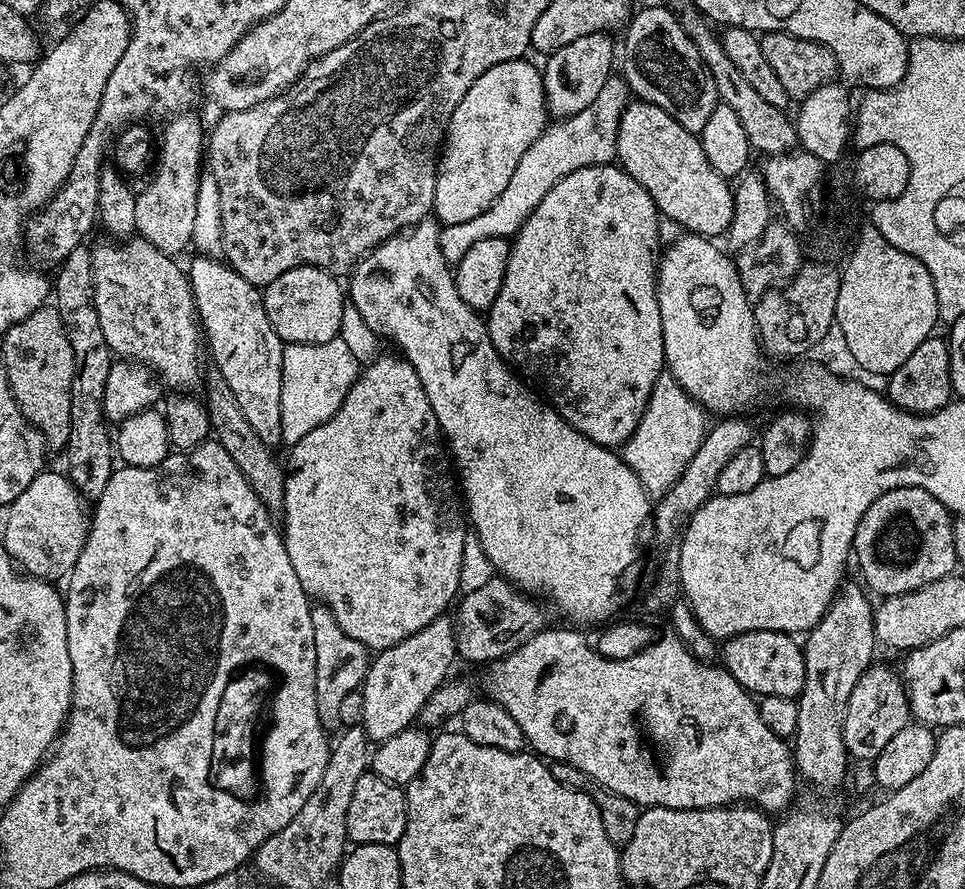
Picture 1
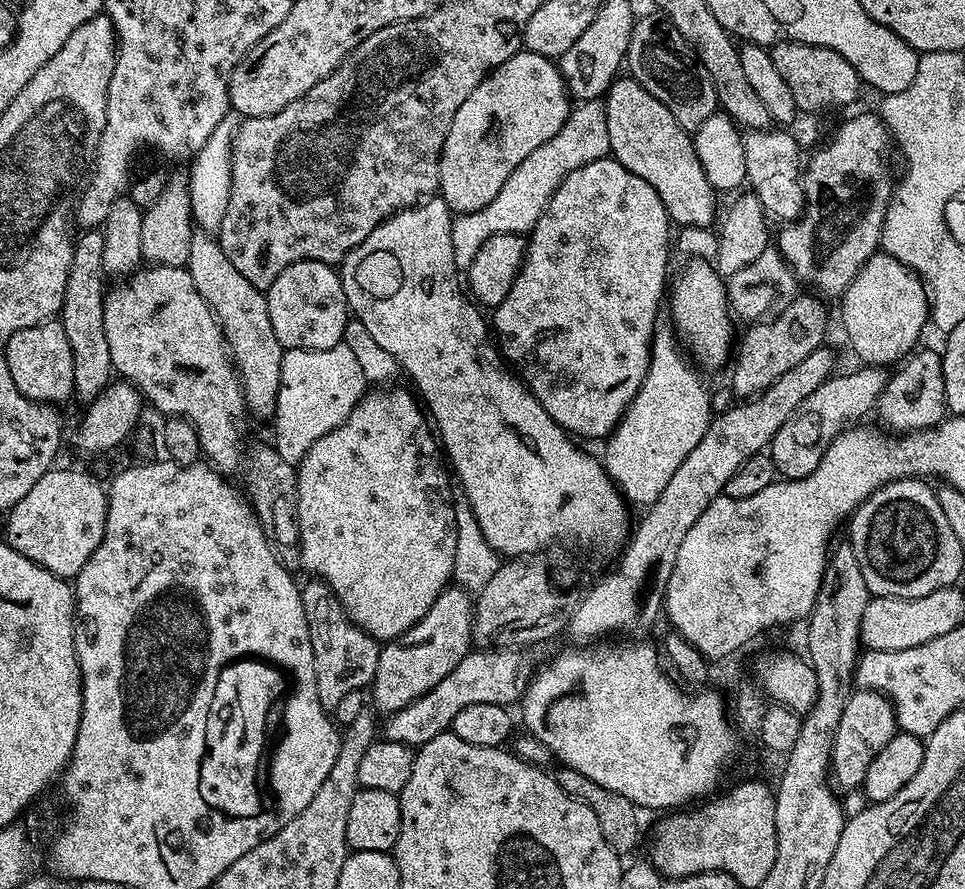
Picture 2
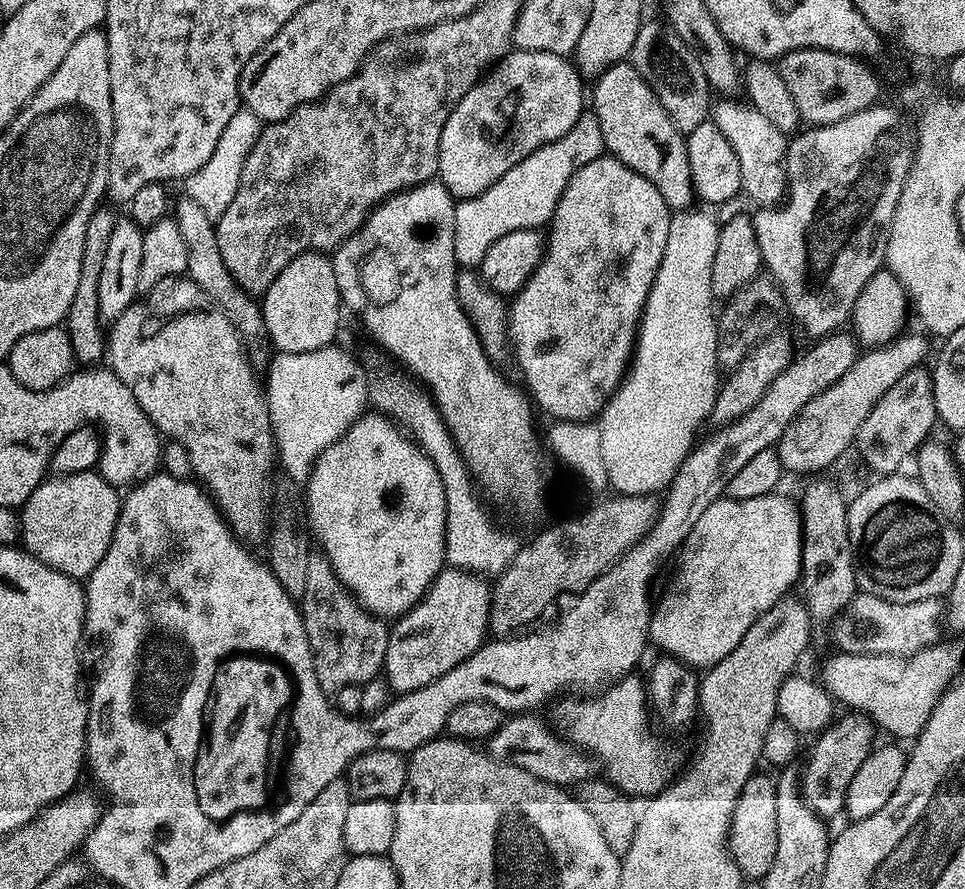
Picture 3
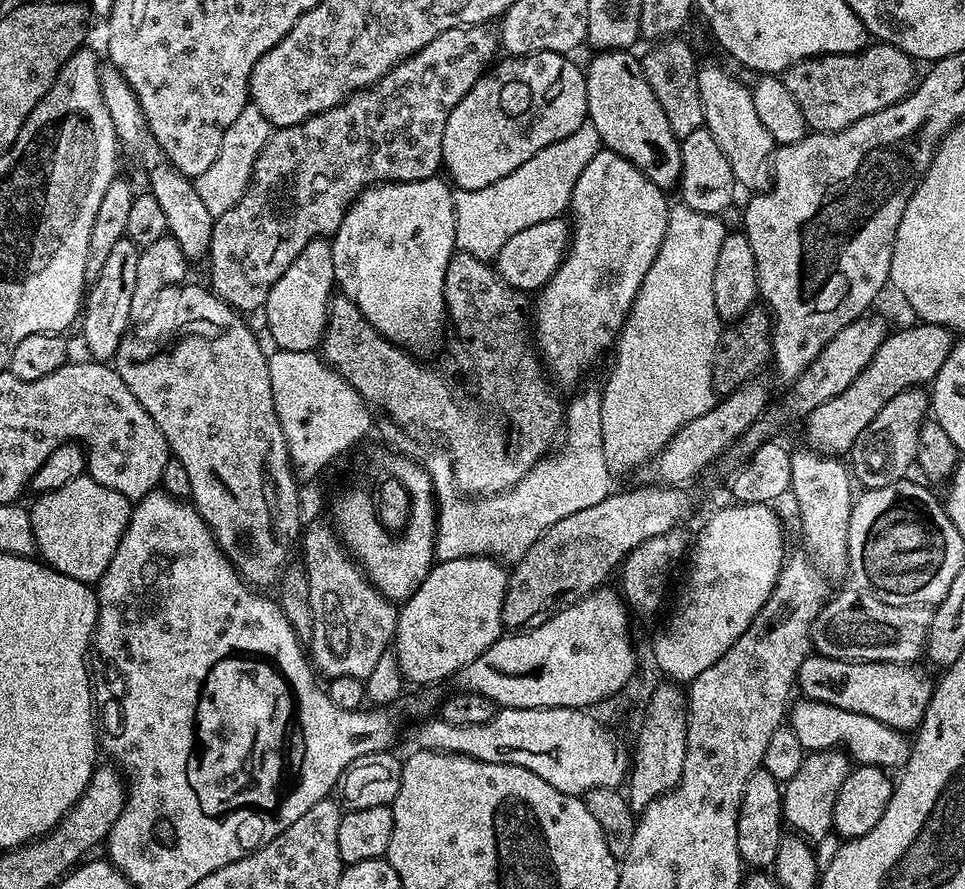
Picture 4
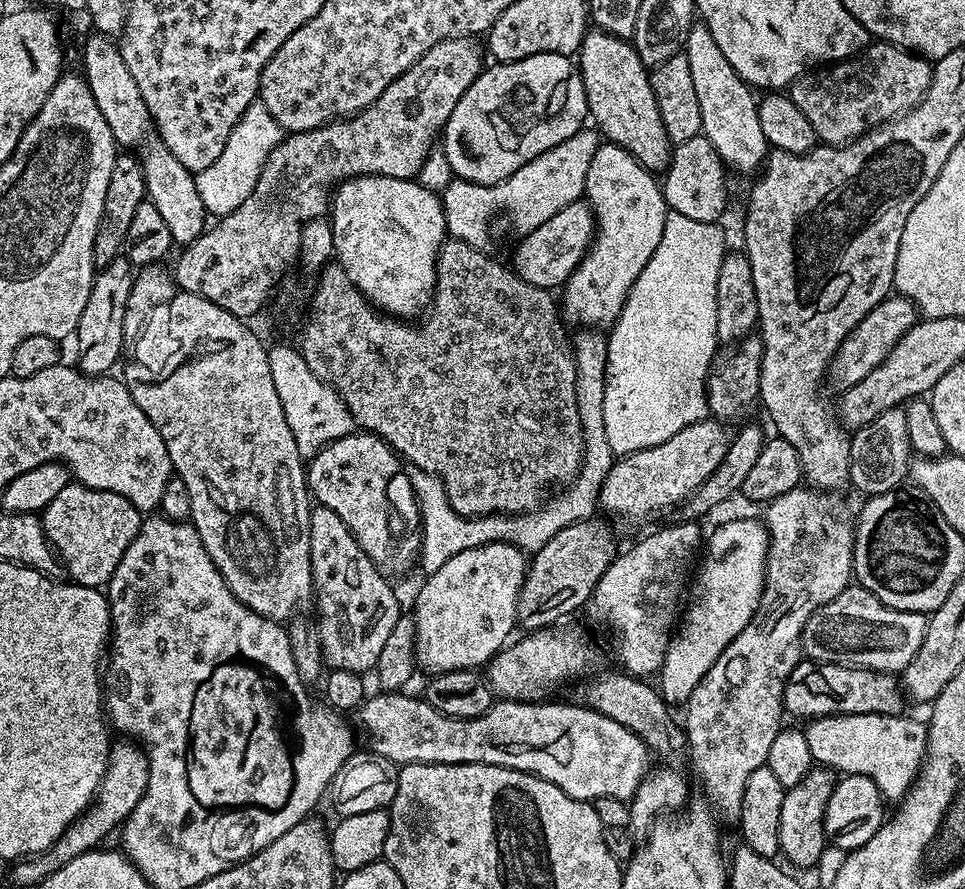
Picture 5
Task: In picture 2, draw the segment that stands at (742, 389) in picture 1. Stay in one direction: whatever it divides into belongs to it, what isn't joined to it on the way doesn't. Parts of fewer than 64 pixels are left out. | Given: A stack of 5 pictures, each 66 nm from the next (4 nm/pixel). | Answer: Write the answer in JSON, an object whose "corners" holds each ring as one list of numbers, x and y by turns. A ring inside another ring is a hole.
{"corners":[[692,258,687,263,688,265,677,276,675,273,670,284,670,300,672,296,670,324,677,337,683,340,684,336,683,343,686,348,688,343,687,351,690,356,692,351,691,359,697,365,705,364,708,368,720,368,724,363,725,365,729,363,730,353,734,348,734,336,732,340,734,317,728,305,728,290,720,273,707,259]]}

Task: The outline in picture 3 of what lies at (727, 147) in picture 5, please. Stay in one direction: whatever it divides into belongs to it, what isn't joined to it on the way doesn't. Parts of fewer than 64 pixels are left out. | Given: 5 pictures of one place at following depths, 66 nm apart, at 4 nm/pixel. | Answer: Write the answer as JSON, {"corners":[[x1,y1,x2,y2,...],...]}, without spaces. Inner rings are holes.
{"corners":[[720,98,710,109,710,119,722,130,726,142,734,149,734,158,742,169,742,192,760,208,779,205,786,196,784,156,788,152,789,137,778,126,774,126,758,110,747,102,736,98]]}

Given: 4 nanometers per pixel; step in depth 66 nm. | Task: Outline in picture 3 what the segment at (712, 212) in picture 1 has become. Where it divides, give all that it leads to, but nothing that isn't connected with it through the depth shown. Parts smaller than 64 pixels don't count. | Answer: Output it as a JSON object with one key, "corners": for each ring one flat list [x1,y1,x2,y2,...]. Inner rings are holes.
{"corners":[[631,62,610,66,595,77,590,88,590,108,602,126,604,147,630,170,642,174,662,194,669,209,688,210,693,207,694,193,690,176,690,158,685,133,676,129,670,114,658,102,654,90,638,74]]}

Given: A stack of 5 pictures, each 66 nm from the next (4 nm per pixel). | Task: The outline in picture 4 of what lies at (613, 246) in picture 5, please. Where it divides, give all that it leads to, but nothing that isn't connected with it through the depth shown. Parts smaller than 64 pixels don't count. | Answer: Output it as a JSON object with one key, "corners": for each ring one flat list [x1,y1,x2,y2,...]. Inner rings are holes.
{"corners":[[601,150,590,158,590,166,582,170,581,177,574,184,574,194,570,205,570,227,572,230,572,239,568,246,568,252,564,255,564,261,558,266,556,273,546,282,544,288,540,289,534,300,534,347,546,369,547,375,551,377,557,385,576,384,579,385,583,378,584,372,588,372,600,360,600,355,604,351,611,349,615,345,620,331,624,329,624,324,628,320,630,310,634,306,634,298,640,293,642,282,646,278,646,270,654,266,654,258,658,258,658,250,662,246,662,238,666,238,666,222,668,221,668,210,670,200,667,200,665,189,654,186,638,166,634,166,626,158,622,158,616,152]]}

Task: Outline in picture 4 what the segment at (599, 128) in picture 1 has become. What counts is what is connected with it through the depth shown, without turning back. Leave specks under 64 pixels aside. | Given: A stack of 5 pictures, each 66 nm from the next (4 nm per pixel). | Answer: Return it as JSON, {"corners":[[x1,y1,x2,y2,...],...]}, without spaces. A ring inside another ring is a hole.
{"corners":[[590,122,578,126,574,134,538,150,534,158,526,158,528,163,528,192,524,192,524,224,535,226,537,222,553,220,555,216,564,216,569,211,574,194,574,184,582,175,582,170,590,166,590,158,602,150,598,130]]}

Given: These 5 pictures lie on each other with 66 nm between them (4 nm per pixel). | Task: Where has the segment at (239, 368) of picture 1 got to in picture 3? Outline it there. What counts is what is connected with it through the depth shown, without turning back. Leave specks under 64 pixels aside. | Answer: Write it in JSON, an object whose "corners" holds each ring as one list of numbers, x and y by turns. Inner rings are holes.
{"corners":[[181,195,181,200,174,204,174,219,178,222,178,230,182,230,182,238,186,238,186,254,188,255,187,275,210,297,236,325,236,331,245,341,251,342,265,335,264,309,257,297,250,292,243,292,234,282,230,270,226,270,226,262,222,262,222,252,218,250,216,226,188,195]]}

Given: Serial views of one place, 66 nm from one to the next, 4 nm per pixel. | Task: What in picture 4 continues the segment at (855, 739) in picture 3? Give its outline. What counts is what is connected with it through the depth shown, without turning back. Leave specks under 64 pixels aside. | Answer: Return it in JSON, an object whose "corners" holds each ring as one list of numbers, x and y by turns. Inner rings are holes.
{"corners":[[843,751,808,752,798,774,790,778,782,788,784,798,784,824,793,833,799,834,809,842,824,840,833,831,834,802,842,782,846,782,850,771,850,760]]}

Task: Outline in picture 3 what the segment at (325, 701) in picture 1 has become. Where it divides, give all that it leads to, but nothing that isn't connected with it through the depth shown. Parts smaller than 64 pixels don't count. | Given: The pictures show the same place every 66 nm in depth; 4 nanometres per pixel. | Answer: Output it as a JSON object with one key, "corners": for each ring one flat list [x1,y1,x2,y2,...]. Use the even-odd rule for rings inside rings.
{"corners":[[313,554,306,581,306,594,298,601,306,626,306,638,314,658,318,686,329,694,342,686,365,685,381,675,390,628,381,617,366,611,334,574,327,556]]}

